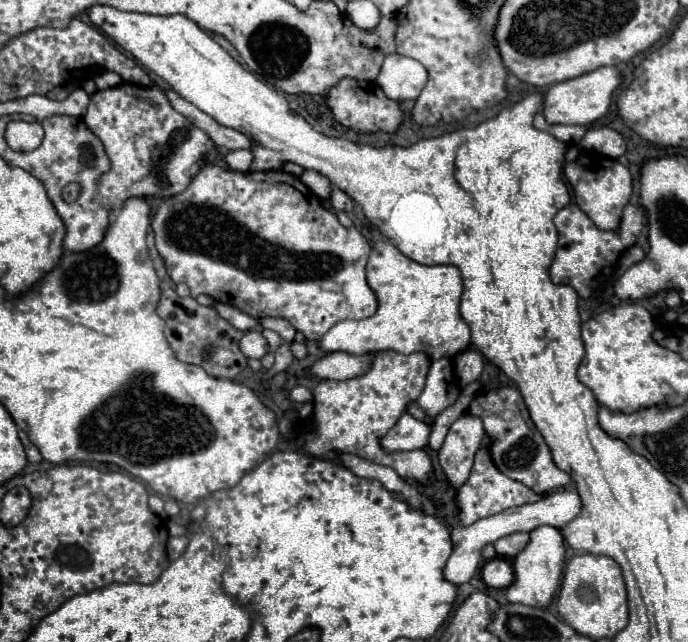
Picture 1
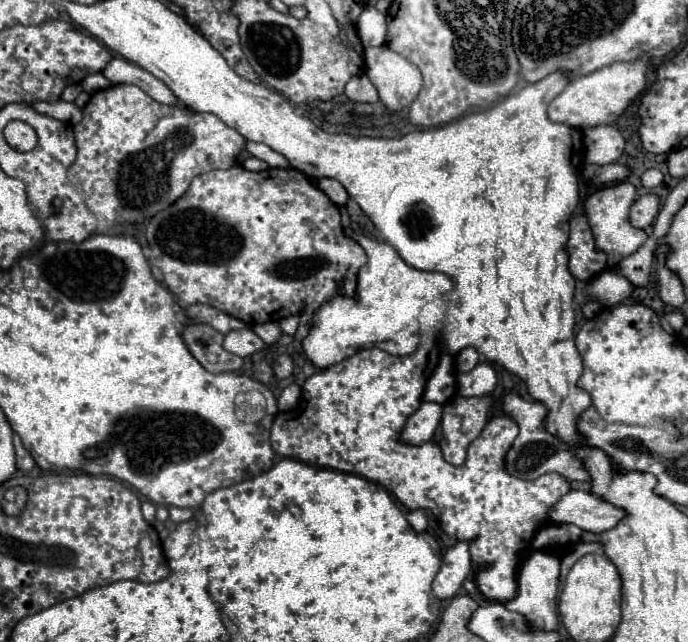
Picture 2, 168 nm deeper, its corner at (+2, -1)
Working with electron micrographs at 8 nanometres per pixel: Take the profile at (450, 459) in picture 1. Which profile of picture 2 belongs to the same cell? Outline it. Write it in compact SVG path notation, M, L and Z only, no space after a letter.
M456 396L444 406L442 416L442 436L440 446L448 462L460 466L466 460L468 444L482 432L488 420L488 410L492 408L494 398L462 398Z

